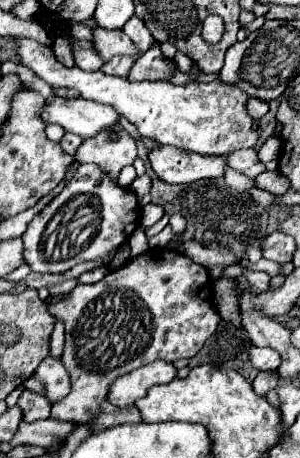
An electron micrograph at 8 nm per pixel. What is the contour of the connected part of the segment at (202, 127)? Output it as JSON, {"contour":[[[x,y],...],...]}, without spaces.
{"contour":[[[17,38],[19,58],[23,66],[31,68],[49,86],[75,88],[83,98],[109,104],[121,116],[125,116],[143,138],[151,138],[157,144],[175,146],[187,152],[197,152],[203,156],[227,156],[239,148],[253,148],[259,140],[259,124],[247,112],[247,100],[243,90],[225,82],[209,84],[183,84],[175,86],[171,82],[127,82],[127,78],[107,76],[101,70],[85,72],[77,66],[65,68],[53,56],[53,50],[39,46],[31,38]]]}

